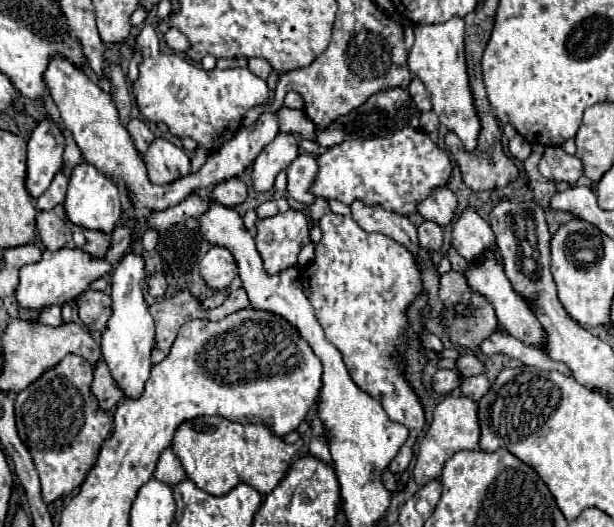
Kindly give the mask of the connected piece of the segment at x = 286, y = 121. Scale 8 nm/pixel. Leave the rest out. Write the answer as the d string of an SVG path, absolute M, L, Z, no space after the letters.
M281 108L277 112L279 116L279 130L281 132L293 132L293 134L301 134L303 138L317 142L315 140L315 124L307 118L307 114L303 110L289 110L289 108Z

